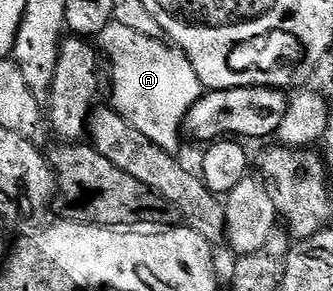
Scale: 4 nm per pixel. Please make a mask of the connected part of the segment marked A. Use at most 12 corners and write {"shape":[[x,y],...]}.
{"shape":[[114,21],[110,106],[178,152],[205,91],[186,55]]}

